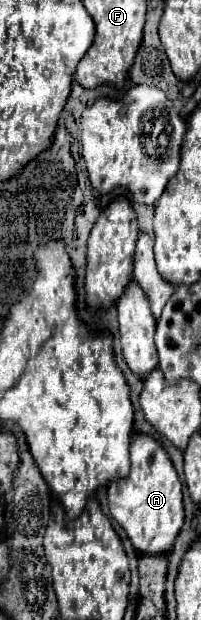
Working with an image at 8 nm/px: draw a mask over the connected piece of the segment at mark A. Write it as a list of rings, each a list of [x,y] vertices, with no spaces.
[[[143,433],[131,435],[131,471],[127,477],[111,481],[107,495],[113,519],[125,529],[139,553],[155,555],[173,547],[173,541],[183,525],[183,495],[171,457],[159,441]]]

